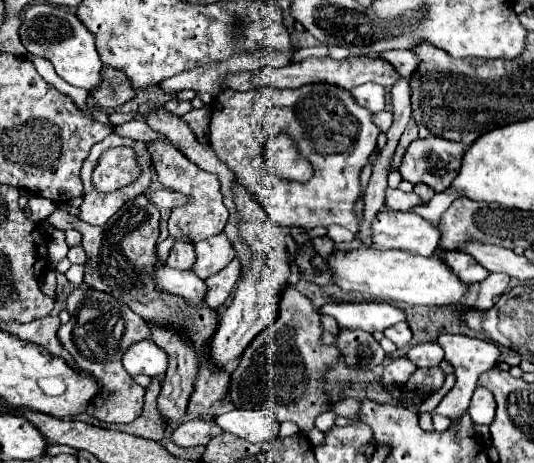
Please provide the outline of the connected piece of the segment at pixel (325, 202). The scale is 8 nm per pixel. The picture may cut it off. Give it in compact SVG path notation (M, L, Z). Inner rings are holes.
M323 82L307 84L291 90L277 88L255 88L247 92L223 90L213 102L209 146L215 154L225 160L225 164L237 174L237 180L245 186L249 194L265 208L265 212L281 226L303 226L307 230L315 226L339 224L351 232L357 232L357 220L353 214L353 202L359 198L359 176L369 156L377 146L381 130L373 122L373 112L363 108L349 90L339 86L327 86ZM275 134L287 134L299 146L299 154L311 164L313 178L307 182L293 182L269 174L269 166L263 156L263 142L271 140Z

